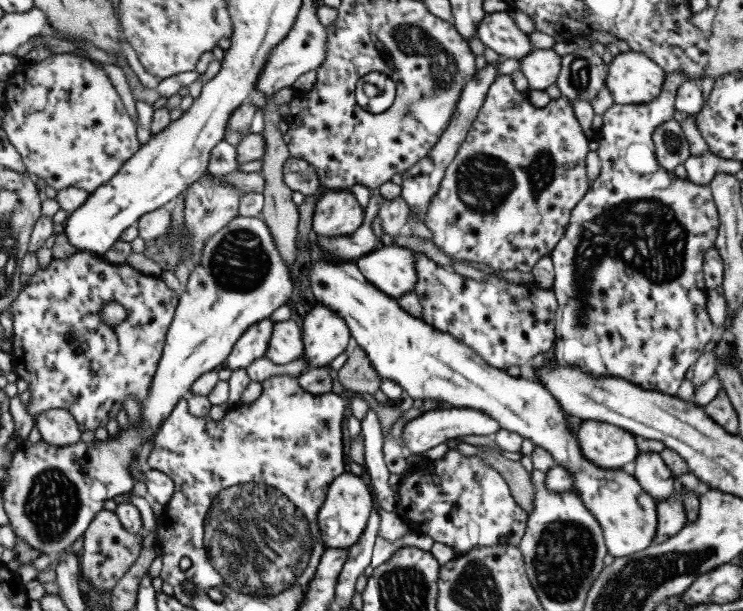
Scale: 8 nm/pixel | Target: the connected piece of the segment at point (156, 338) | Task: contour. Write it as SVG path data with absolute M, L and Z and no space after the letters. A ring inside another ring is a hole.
M80 252L72 254L72 256L65 260L52 260L52 263L46 269L38 268L34 275L24 283L24 286L18 294L18 298L9 306L10 313L14 317L14 333L10 338L12 342L12 369L11 371L16 374L18 379L24 380L28 384L28 390L32 394L32 398L26 405L29 414L32 415L34 420L37 419L39 414L45 413L47 410L57 408L66 409L78 423L78 428L81 431L92 430L95 431L100 426L107 426L111 418L116 418L116 414L123 408L124 401L128 397L136 399L136 402L142 404L150 395L150 387L152 387L152 380L156 374L160 357L163 353L164 343L166 342L166 334L168 328L172 323L177 304L179 302L179 293L170 290L168 286L161 280L160 276L153 277L145 273L138 272L127 264L114 265L101 258L94 253ZM108 302L118 302L126 310L126 319L118 325L106 325L100 317L102 307Z

